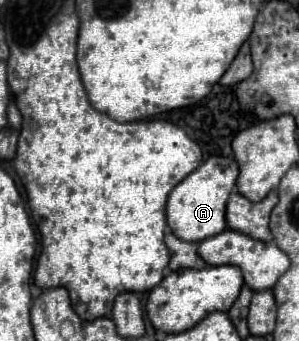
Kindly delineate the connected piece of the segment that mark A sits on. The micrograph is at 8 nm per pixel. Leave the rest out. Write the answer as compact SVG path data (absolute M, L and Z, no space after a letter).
M210 156L206 162L202 162L168 196L166 220L170 230L186 242L202 242L204 238L210 238L226 230L226 218L224 218L226 200L236 184L236 178L238 178L238 164L234 158Z

